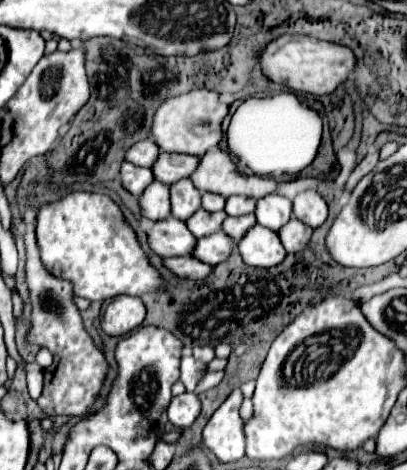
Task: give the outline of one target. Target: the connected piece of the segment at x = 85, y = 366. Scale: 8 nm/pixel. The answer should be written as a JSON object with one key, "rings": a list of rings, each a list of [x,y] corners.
{"rings":[[[27,206],[23,222],[25,222],[25,246],[27,246],[27,284],[29,284],[31,306],[33,306],[33,328],[29,332],[29,342],[49,348],[51,354],[55,356],[51,370],[45,370],[45,386],[37,404],[47,416],[57,416],[57,414],[83,416],[93,406],[101,390],[103,378],[107,374],[107,360],[103,352],[95,348],[91,336],[83,328],[79,310],[71,300],[73,296],[71,284],[55,278],[43,268],[39,260],[39,250],[35,250],[37,248],[35,218],[37,218],[37,210]]]}

